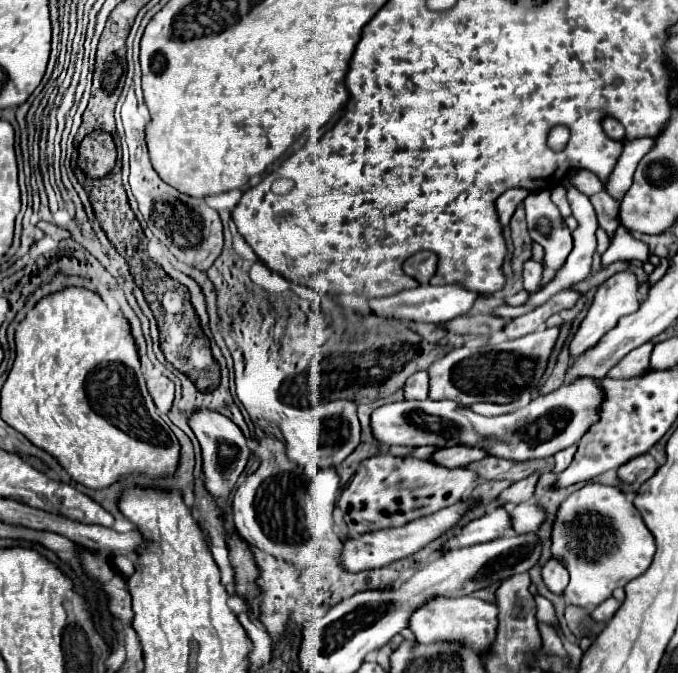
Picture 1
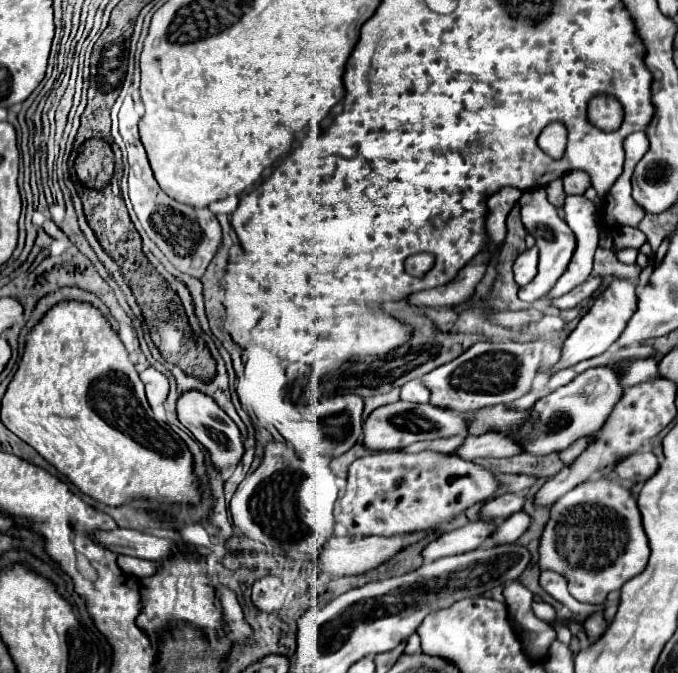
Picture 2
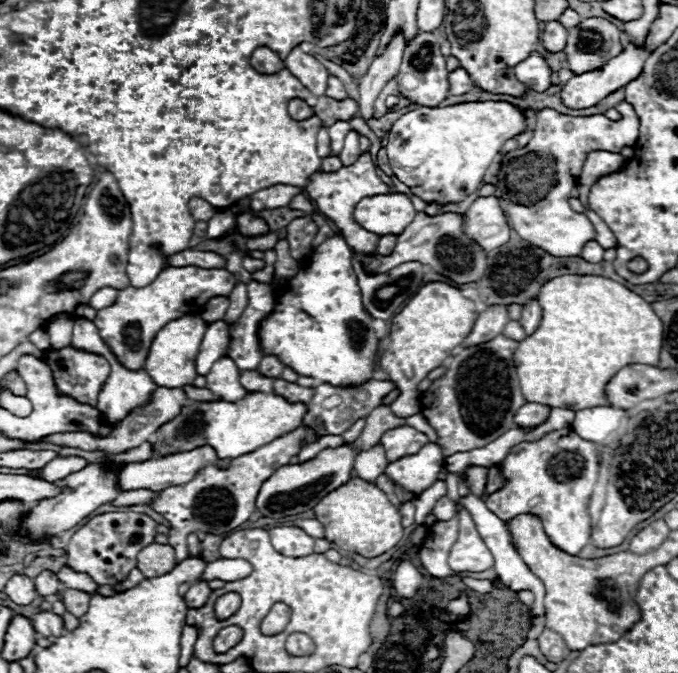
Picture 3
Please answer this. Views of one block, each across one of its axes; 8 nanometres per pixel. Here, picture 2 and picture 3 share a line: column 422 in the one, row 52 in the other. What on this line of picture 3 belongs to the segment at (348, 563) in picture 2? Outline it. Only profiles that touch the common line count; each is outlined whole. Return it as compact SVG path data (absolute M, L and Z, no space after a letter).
M534 52L534 54L530 54L530 58L522 60L514 68L514 74L526 88L532 88L536 92L544 92L544 90L548 90L548 86L552 86L552 70L538 52Z

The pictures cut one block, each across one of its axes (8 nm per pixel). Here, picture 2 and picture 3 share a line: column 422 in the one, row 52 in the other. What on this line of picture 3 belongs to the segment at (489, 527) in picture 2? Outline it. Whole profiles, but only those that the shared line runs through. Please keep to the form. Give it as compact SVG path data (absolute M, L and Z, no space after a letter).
M558 20L548 22L544 26L544 32L542 32L542 44L544 44L544 48L548 52L552 52L552 54L562 52L564 46L566 46L566 34L568 34L568 30Z

